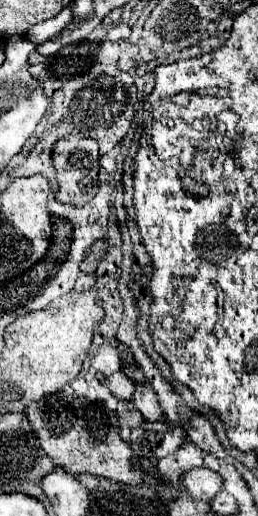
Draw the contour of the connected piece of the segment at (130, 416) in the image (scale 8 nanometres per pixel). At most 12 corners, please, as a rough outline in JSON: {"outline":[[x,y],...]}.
{"outline":[[123,410],[121,438],[129,442],[129,432],[143,422],[137,410]]}

